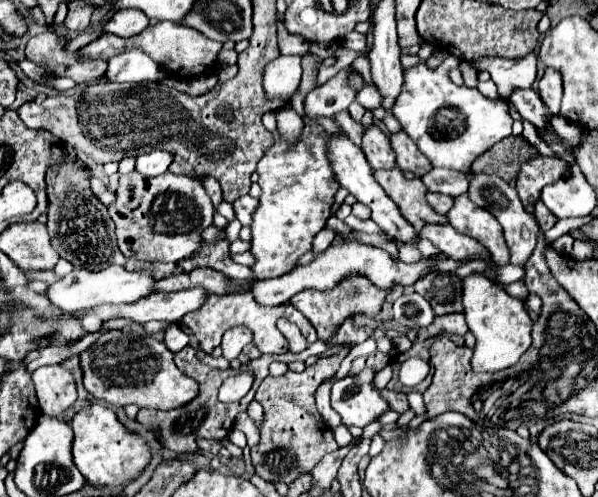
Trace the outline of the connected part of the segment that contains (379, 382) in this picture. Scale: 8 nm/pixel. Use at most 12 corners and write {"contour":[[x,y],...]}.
{"contour":[[388,364],[376,374],[373,385],[384,389],[392,378],[392,368]]}

